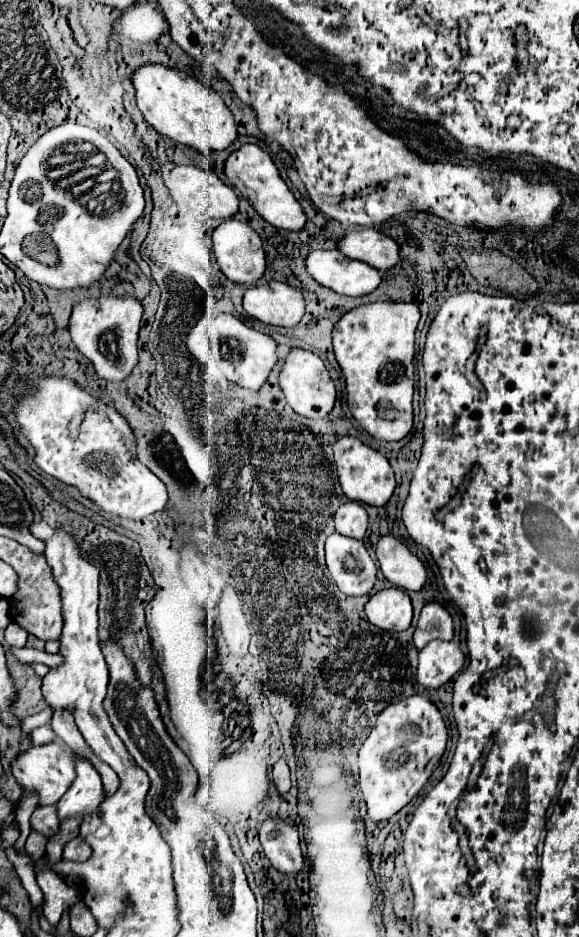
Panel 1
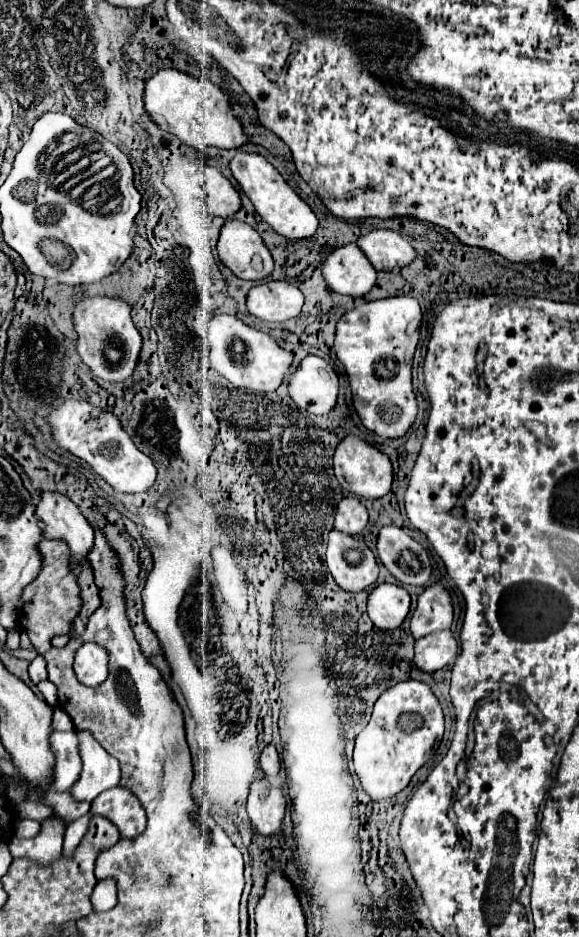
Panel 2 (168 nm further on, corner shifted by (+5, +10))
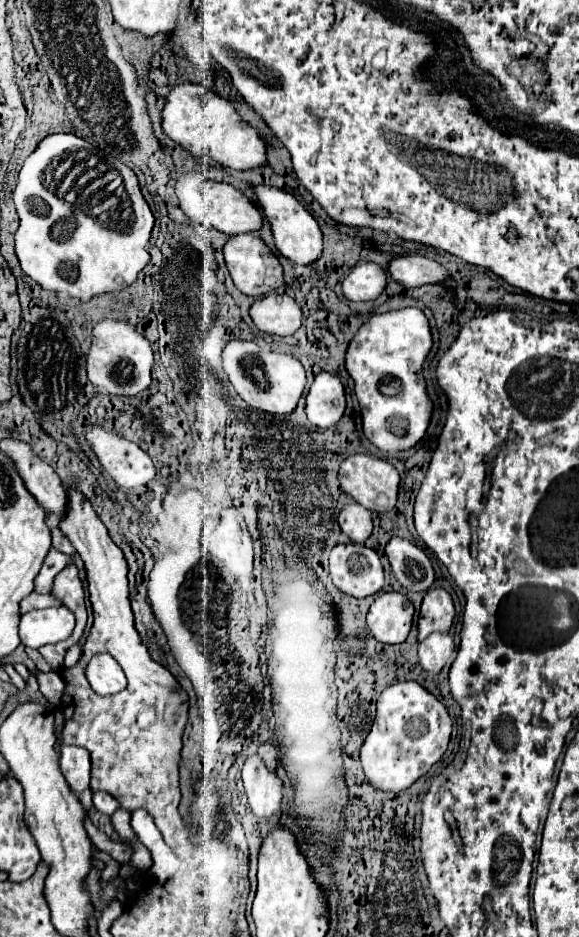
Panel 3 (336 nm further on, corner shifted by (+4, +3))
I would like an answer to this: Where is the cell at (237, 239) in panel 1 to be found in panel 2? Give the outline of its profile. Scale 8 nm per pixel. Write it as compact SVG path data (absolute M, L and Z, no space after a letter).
M241 220L223 224L217 252L221 262L243 280L263 280L273 272L273 258L259 232Z

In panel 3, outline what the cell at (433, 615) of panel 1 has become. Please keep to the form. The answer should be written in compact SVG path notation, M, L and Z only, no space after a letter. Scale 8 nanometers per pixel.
M430 589L422 601L418 619L418 641L424 641L430 633L448 633L454 621L454 603L448 591Z

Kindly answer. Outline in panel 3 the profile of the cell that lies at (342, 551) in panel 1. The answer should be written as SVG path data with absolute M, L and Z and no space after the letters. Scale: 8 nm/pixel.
M362 543L336 545L330 551L330 577L340 591L352 597L374 595L384 585L380 557Z

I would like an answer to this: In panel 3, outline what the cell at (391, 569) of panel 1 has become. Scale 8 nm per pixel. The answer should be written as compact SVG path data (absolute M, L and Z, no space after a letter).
M392 537L386 545L386 557L394 577L410 591L428 591L434 583L434 569L422 549L402 537Z

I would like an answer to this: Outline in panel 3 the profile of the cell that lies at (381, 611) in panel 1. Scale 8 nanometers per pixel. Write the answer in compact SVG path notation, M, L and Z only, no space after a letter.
M382 593L368 611L368 627L376 641L396 645L404 643L412 627L414 605L402 593Z

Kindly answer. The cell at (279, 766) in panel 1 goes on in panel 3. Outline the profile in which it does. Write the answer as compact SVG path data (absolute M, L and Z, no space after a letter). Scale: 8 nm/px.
M264 743L264 745L260 745L260 749L258 749L258 755L262 757L262 761L266 763L266 767L268 769L276 769L276 749L274 749L274 745L272 743Z

